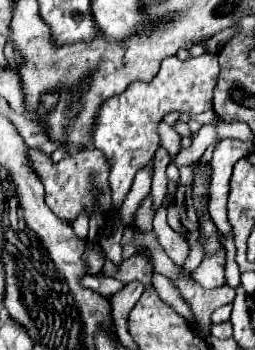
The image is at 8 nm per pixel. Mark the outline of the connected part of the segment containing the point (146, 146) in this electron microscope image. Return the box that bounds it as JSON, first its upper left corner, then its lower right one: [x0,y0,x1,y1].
[92,54,218,262]

